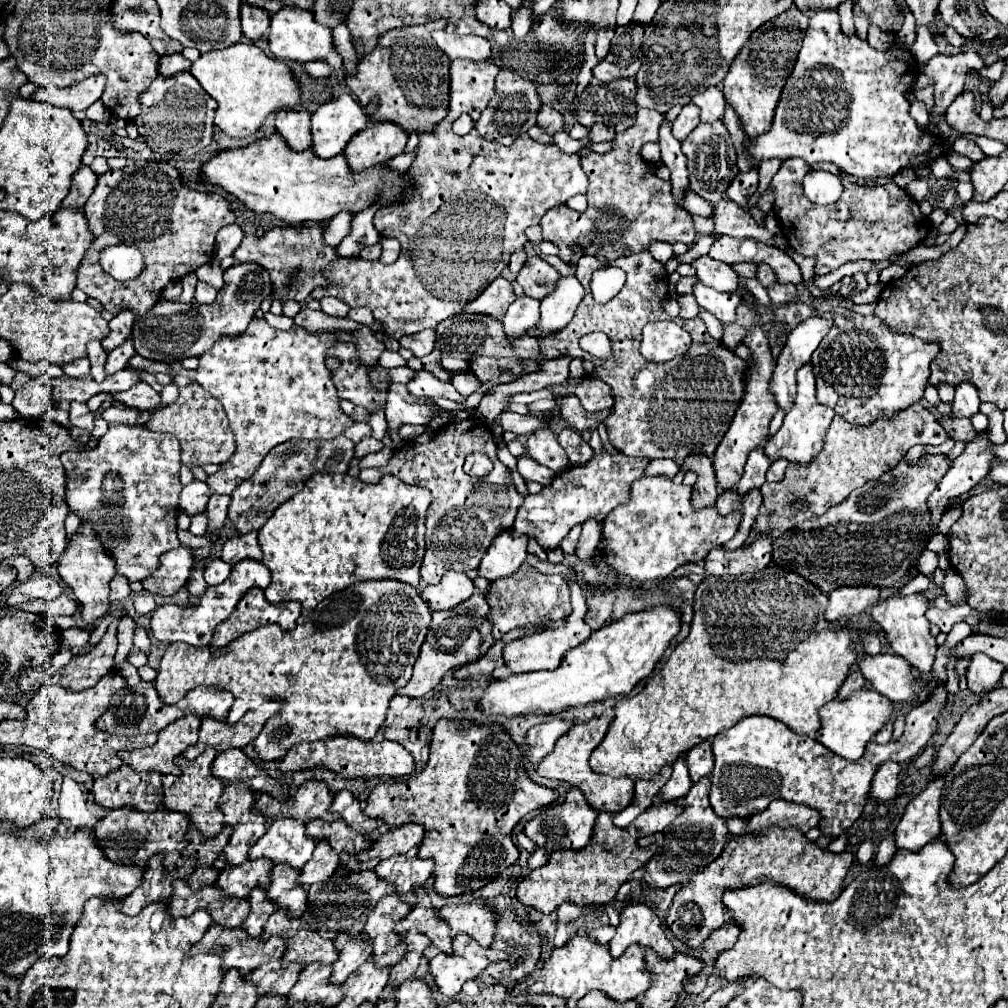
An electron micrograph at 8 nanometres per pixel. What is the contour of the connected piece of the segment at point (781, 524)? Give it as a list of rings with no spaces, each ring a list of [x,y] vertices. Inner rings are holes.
[[[921,402],[903,408],[897,416],[881,416],[881,420],[873,420],[873,424],[861,428],[857,428],[857,424],[849,424],[843,416],[835,416],[825,434],[823,450],[809,464],[789,464],[785,480],[779,480],[777,484],[765,482],[765,486],[761,486],[763,502],[747,544],[751,544],[761,532],[777,538],[809,518],[823,516],[829,508],[841,504],[855,488],[861,488],[865,482],[877,480],[883,472],[891,470],[911,446],[939,446],[947,438],[949,434]]]

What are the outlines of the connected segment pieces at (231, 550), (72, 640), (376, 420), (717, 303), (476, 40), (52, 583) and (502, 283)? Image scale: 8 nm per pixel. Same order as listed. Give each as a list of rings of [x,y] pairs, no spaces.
[[[249,532],[245,536],[233,536],[229,540],[225,540],[223,544],[223,552],[221,552],[221,558],[227,562],[227,564],[235,564],[243,558],[255,558],[255,560],[261,560],[261,546],[257,542],[257,532]]]
[[[69,628],[69,630],[63,630],[61,634],[61,642],[69,648],[83,648],[85,646],[85,640],[89,638],[89,628]]]
[[[377,408],[377,410],[375,410],[375,414],[369,418],[369,426],[371,426],[371,430],[373,430],[373,438],[381,440],[383,434],[386,434],[388,427],[383,409]]]
[[[701,282],[693,286],[693,296],[699,302],[699,306],[715,314],[721,324],[733,322],[735,308],[741,304],[741,296],[737,296],[737,292],[717,292],[715,288],[709,288]]]
[[[439,30],[433,32],[433,40],[449,56],[449,60],[465,58],[473,62],[483,62],[491,58],[491,44],[481,36],[457,36]]]
[[[31,576],[25,582],[17,584],[11,594],[5,600],[5,606],[15,608],[17,604],[31,600],[31,598],[39,598],[39,600],[53,600],[55,596],[63,594],[65,586],[61,584],[61,578],[53,578],[53,576]]]
[[[499,276],[497,280],[493,280],[485,292],[481,296],[477,296],[473,302],[465,304],[463,312],[471,312],[471,314],[489,314],[497,320],[501,320],[509,308],[509,304],[515,300],[515,292],[509,280],[505,280],[503,276]]]

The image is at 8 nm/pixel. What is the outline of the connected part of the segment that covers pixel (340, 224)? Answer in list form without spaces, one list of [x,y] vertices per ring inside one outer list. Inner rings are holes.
[[[341,212],[337,214],[331,222],[327,222],[323,226],[323,240],[327,246],[337,246],[341,240],[349,234],[349,228],[351,228],[351,220],[353,220],[353,214],[349,212]]]

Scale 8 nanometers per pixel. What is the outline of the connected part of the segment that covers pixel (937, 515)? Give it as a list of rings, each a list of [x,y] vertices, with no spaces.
[[[989,430],[977,432],[977,440],[965,444],[965,450],[961,456],[953,460],[951,470],[943,476],[939,486],[929,496],[929,508],[933,512],[933,524],[931,532],[937,530],[937,524],[949,506],[949,502],[965,492],[969,492],[973,486],[977,486],[987,474],[989,464],[997,460],[993,452],[993,442],[989,440]]]

